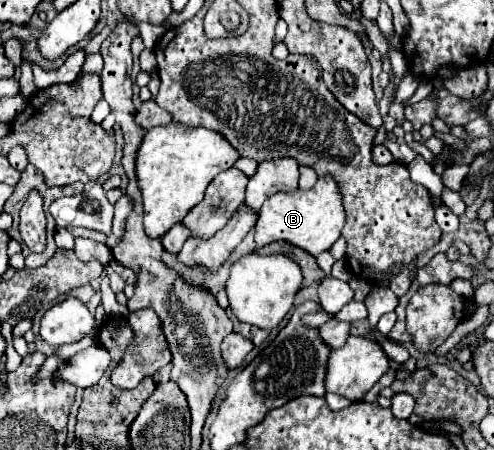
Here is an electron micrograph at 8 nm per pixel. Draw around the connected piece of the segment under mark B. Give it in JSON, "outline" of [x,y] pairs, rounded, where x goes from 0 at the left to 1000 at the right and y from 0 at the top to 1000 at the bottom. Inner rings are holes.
{"outline":[[[650,393],[626,424],[601,420],[593,429],[557,429],[532,451],[524,487],[516,496],[516,549],[532,549],[557,536],[581,536],[642,571],[686,531],[694,500],[698,469],[686,416],[670,393]]]}

